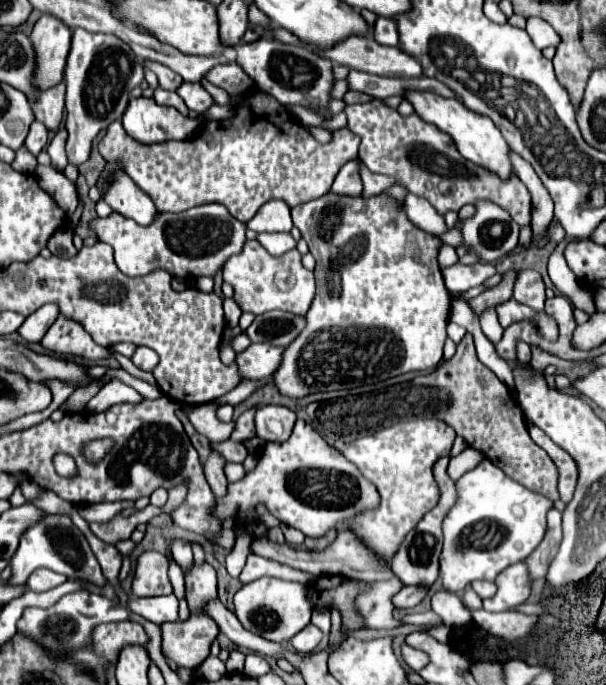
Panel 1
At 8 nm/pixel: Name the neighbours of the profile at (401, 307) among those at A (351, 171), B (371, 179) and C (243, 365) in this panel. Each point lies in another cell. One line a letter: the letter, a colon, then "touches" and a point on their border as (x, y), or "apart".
A: touches (345, 194)
B: touches (372, 195)
C: touches (280, 362)

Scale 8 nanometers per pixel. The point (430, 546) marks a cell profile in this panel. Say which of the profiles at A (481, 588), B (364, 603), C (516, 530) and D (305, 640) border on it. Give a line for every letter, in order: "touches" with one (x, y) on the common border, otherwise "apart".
A: apart
B: touches (399, 578)
C: touches (442, 528)
D: apart

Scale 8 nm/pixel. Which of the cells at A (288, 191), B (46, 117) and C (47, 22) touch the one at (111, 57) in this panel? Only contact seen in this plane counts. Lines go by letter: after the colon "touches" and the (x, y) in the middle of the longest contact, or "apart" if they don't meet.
A: touches (112, 122)
B: touches (64, 101)
C: touches (67, 56)

